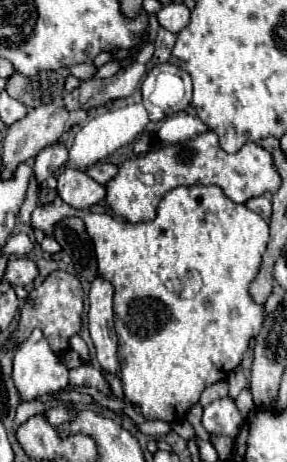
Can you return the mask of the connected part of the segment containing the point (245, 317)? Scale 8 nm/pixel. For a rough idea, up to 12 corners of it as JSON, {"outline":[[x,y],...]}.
{"outline":[[219,186],[151,222],[81,216],[115,288],[121,384],[185,420],[241,364],[267,222]]}

